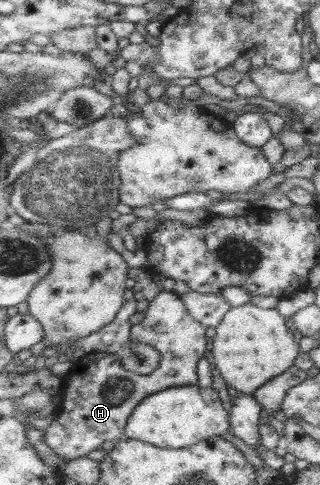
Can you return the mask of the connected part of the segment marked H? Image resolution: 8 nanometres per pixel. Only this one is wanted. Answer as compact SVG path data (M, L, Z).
M165 290L159 292L149 301L144 319L133 326L130 335L133 343L149 345L161 354L159 367L152 374L144 375L141 372L126 370L121 356L109 353L98 354L97 352L88 355L79 353L77 363L62 379L63 383L60 389L62 404L53 422L43 431L44 442L67 464L75 458L83 458L89 452L101 448L101 444L107 440L121 440L126 434L127 421L144 399L169 387L198 384L197 364L201 358L204 358L205 352L207 352L207 342L209 342L205 330L206 327L201 322L191 318L191 314L189 314L180 295Z

